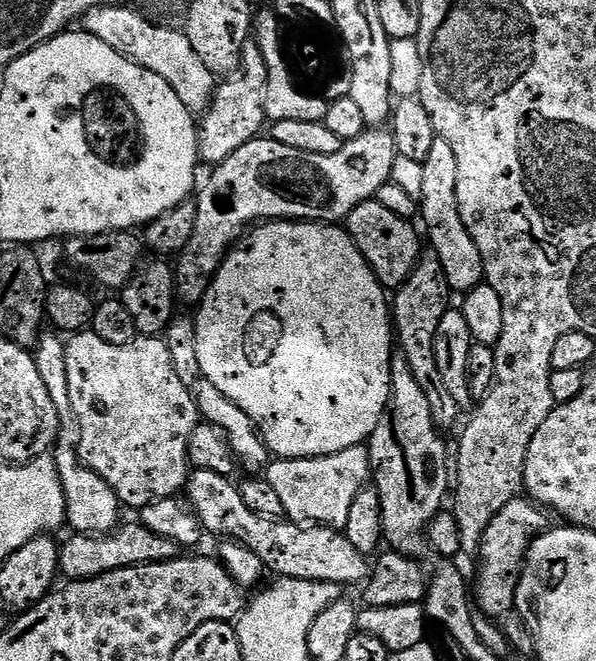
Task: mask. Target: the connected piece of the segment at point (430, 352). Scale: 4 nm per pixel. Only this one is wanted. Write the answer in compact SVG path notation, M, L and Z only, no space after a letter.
M428 250L421 255L416 269L401 288L395 289L394 296L396 301L391 301L390 319L394 325L394 340L398 345L399 355L410 362L410 370L430 402L433 417L440 422L448 420L452 416L454 405L450 390L446 390L446 382L442 382L442 370L438 370L436 335L438 322L442 322L442 318L449 312L448 299L453 299L454 293L448 287L442 262L438 262L435 252Z

